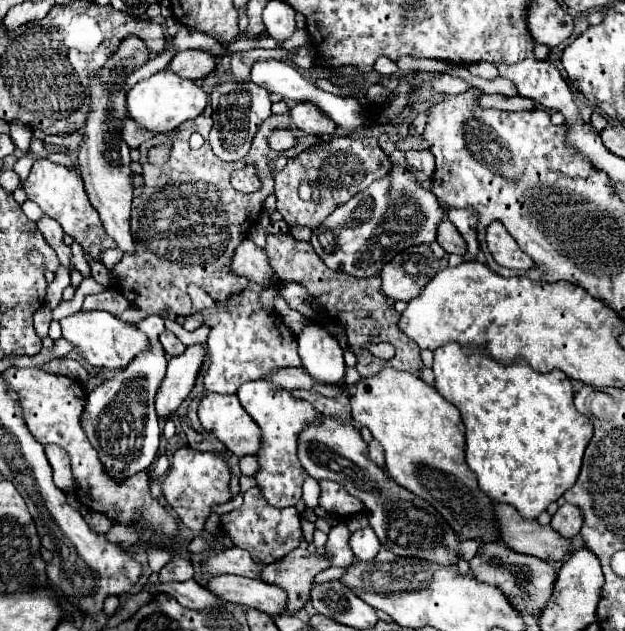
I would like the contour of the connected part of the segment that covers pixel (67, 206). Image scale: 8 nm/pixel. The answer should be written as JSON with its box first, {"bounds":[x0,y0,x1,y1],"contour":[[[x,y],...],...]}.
{"bounds":[23,159,115,261],"contour":[[[39,159],[31,167],[29,177],[23,181],[23,189],[27,193],[27,199],[35,201],[45,215],[59,221],[63,231],[67,235],[71,235],[77,243],[81,243],[81,247],[85,251],[89,251],[93,259],[99,261],[101,251],[115,247],[115,241],[111,237],[107,237],[107,233],[99,221],[99,215],[95,213],[95,207],[89,203],[89,197],[83,189],[83,179],[79,177],[79,171],[71,171],[63,165],[51,163],[49,159]]]}

